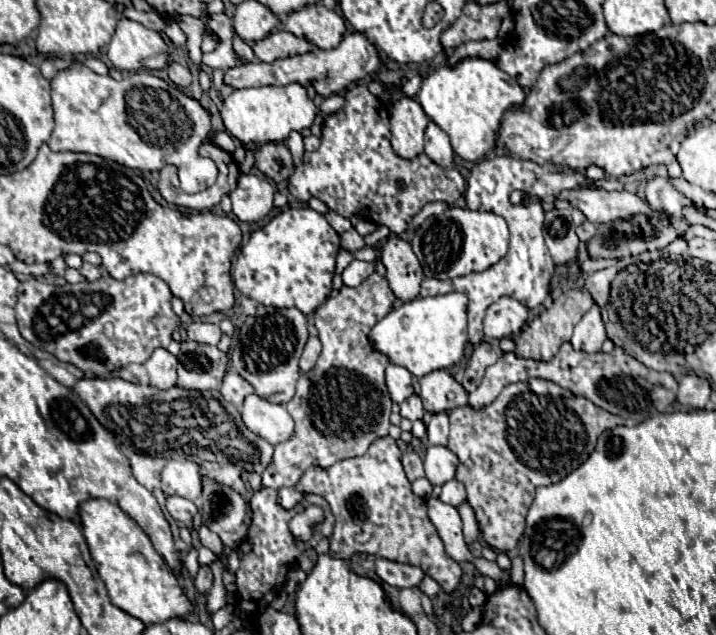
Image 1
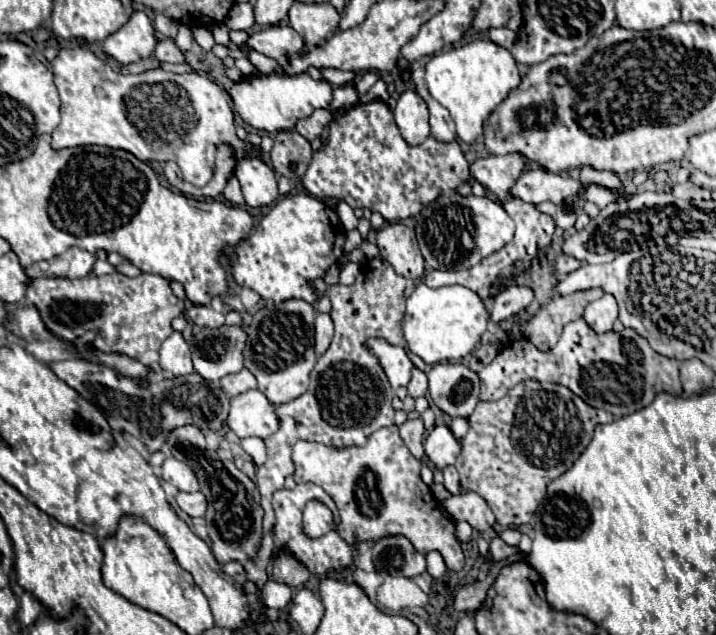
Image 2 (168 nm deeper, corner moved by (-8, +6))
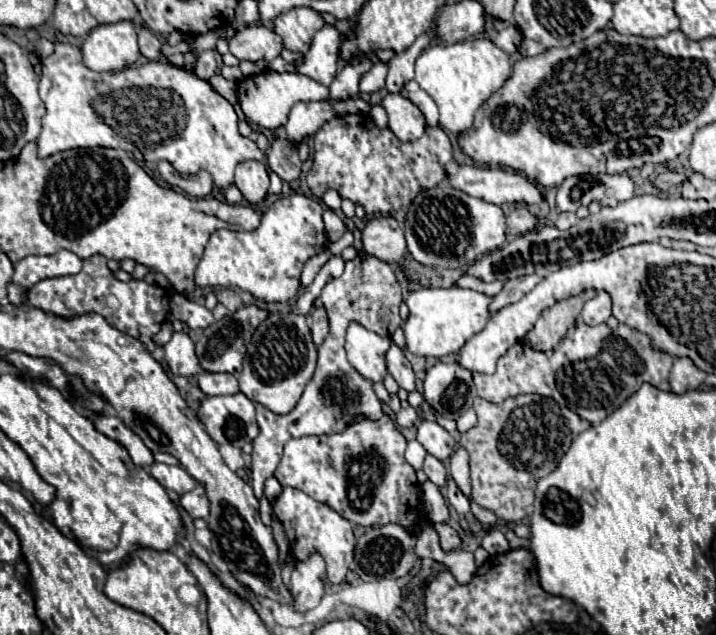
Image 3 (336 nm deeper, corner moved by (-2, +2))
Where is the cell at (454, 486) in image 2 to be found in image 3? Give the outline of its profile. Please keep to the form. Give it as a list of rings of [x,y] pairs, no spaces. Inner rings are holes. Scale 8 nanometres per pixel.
[[[427,454],[427,456],[425,456],[423,472],[425,472],[425,474],[427,474],[427,478],[429,478],[431,482],[435,482],[437,486],[443,486],[443,484],[445,484],[445,480],[447,480],[447,468],[443,466],[443,462],[441,462],[441,460],[437,460],[437,458],[435,458],[435,456],[431,456],[431,454]]]

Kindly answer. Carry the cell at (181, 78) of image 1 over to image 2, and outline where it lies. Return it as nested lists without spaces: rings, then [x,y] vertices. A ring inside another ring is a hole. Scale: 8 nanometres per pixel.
[[[163,40],[157,44],[155,58],[161,62],[173,62],[173,64],[185,64],[187,62],[185,54],[171,40]]]

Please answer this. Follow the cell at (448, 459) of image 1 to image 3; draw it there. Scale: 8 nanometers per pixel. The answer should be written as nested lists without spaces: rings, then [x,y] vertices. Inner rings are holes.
[[[421,420],[417,426],[417,440],[423,444],[423,448],[433,454],[439,460],[447,460],[457,442],[451,438],[451,434],[439,426],[435,420]]]

